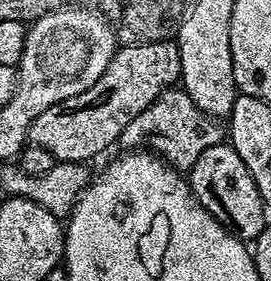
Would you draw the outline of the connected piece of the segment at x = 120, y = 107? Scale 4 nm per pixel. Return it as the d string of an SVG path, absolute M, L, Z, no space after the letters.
M172 40L117 47L98 82L94 82L90 90L82 90L82 94L74 94L74 98L54 102L50 110L42 110L30 126L28 139L42 146L42 150L50 150L57 162L92 162L99 152L119 141L122 130L126 130L142 110L180 80L181 70L180 51Z

